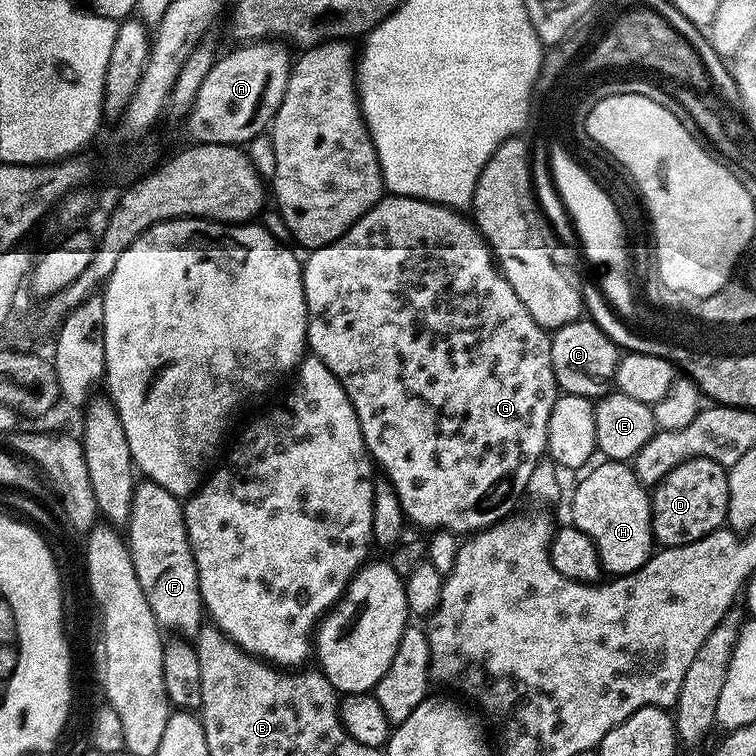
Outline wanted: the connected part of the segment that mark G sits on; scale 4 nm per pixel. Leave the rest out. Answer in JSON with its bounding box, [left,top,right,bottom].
[302,194,558,534]

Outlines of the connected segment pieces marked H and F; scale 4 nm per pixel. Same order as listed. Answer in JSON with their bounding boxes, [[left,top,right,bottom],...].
[[571,460,654,576],[126,479,206,638]]

